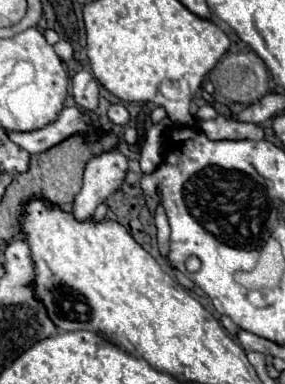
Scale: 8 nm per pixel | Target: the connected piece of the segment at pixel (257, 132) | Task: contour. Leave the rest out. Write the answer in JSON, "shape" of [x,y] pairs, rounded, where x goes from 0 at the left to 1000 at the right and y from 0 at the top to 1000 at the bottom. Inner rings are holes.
{"shape":[[[761,302],[754,313],[698,318],[733,365],[923,365],[926,341],[902,323],[853,323],[825,307]]]}

